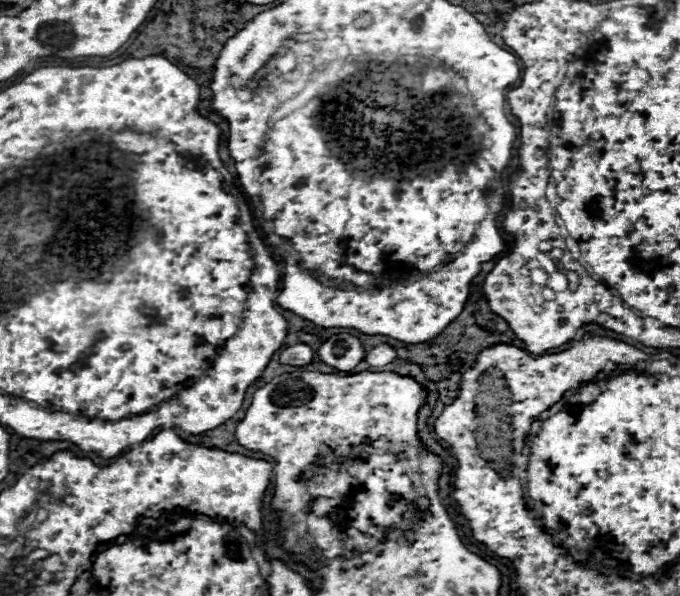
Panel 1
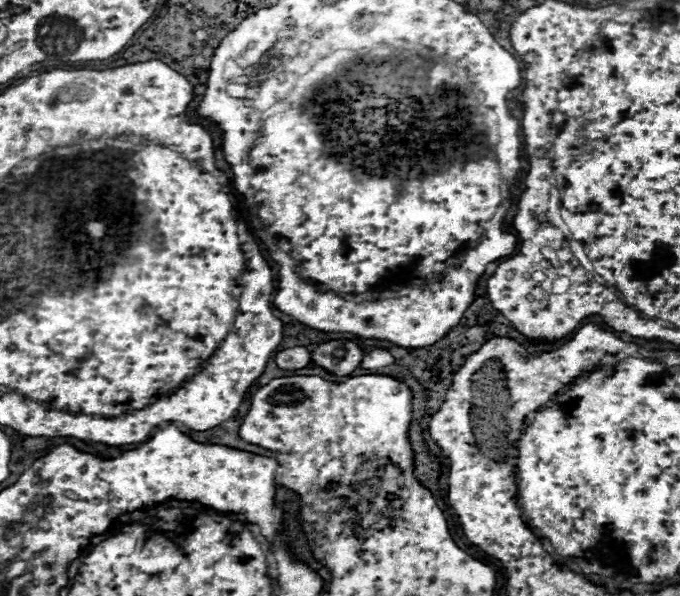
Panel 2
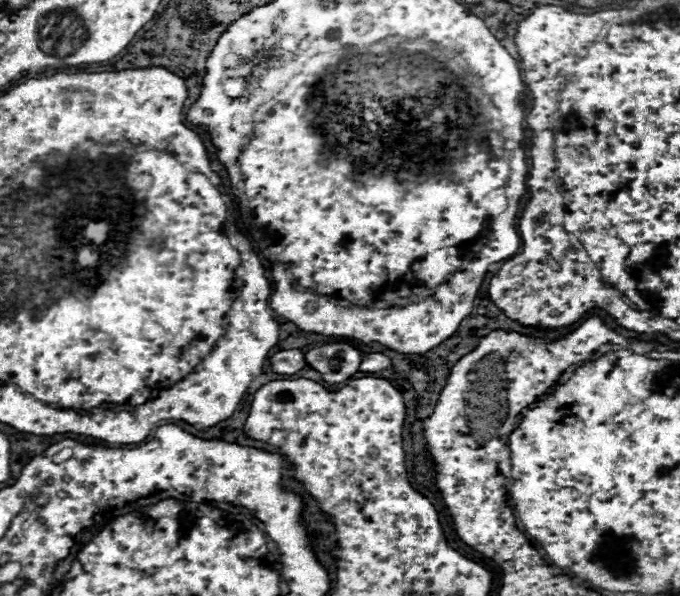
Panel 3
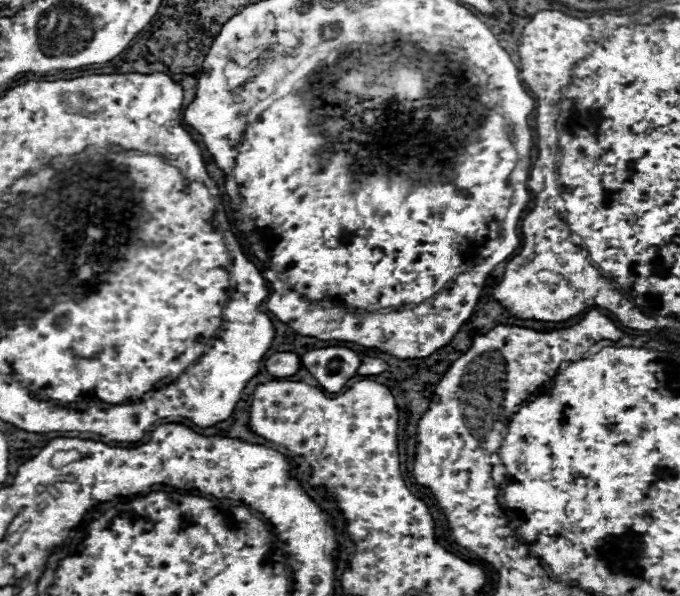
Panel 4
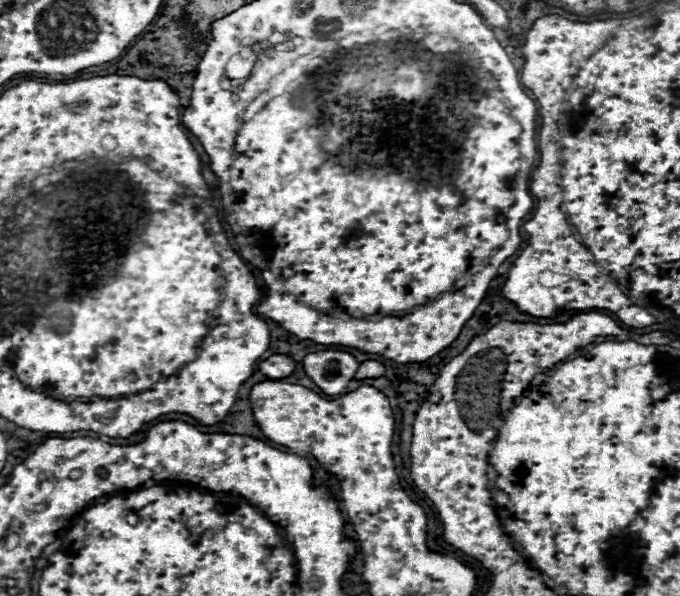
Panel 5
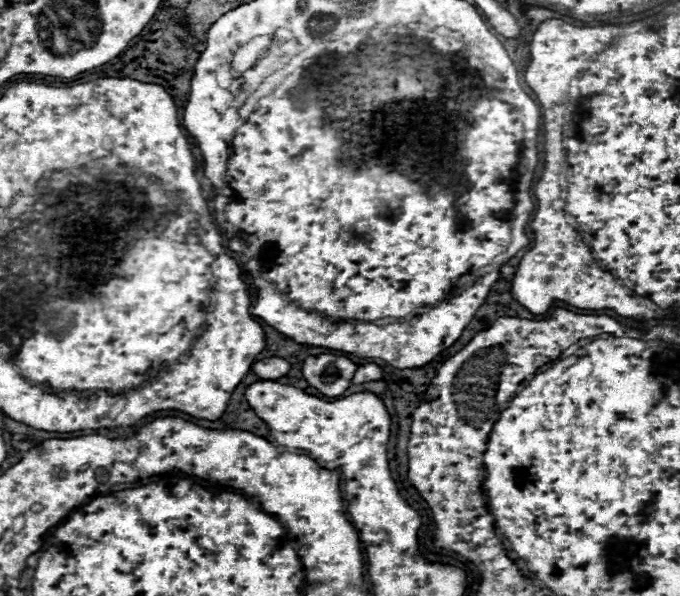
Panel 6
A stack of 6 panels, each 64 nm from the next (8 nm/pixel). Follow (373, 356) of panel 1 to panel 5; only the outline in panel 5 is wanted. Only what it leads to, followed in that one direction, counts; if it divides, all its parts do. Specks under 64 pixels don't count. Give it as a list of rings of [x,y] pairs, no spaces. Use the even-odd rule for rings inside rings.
[[[366,360],[360,364],[354,380],[364,380],[364,378],[380,378],[384,374],[384,364],[376,362],[376,360]]]

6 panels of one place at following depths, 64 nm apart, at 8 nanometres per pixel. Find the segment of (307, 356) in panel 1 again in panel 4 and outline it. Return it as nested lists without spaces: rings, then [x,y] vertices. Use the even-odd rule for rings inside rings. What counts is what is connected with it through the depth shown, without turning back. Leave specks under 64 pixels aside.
[[[278,352],[278,354],[272,354],[266,360],[268,374],[272,374],[276,378],[292,376],[298,368],[300,368],[300,358],[296,354],[292,354],[292,352]]]

